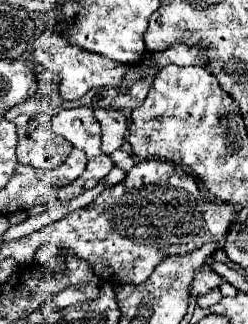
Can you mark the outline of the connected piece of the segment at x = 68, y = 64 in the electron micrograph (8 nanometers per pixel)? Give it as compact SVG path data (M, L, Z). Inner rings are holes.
M46 31L42 33L36 43L34 43L34 49L32 49L32 57L38 65L44 65L46 69L50 71L56 71L60 73L62 77L62 83L60 83L60 95L62 99L68 99L68 101L74 101L74 99L80 99L82 95L86 95L88 89L92 87L118 87L126 73L128 73L128 65L122 65L118 61L112 61L108 57L102 57L102 55L96 55L92 51L86 51L86 49L80 49L72 43L68 43L62 35L58 35L56 31Z

